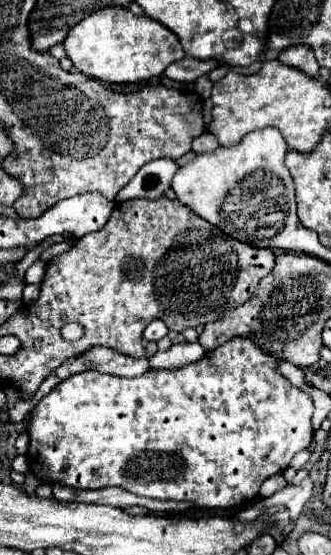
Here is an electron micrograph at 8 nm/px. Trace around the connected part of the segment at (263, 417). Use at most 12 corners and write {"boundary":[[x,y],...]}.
{"boundary":[[250,338],[32,410],[30,470],[234,508],[312,442]]}

